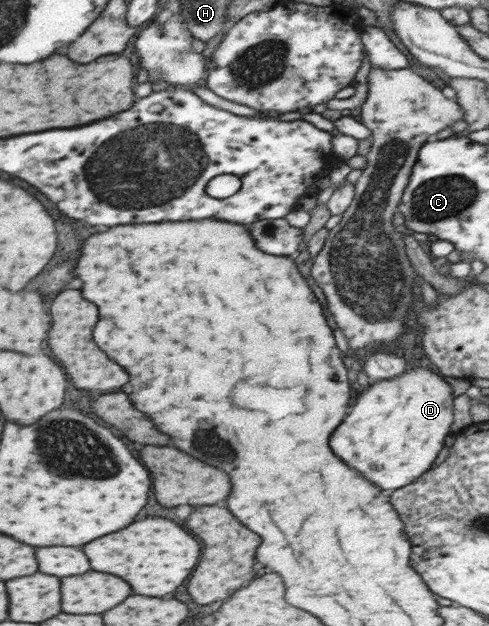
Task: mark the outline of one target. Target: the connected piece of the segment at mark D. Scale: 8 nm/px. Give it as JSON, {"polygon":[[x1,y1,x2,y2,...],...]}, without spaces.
{"polygon":[[428,367,407,369,393,380,373,382,333,432,331,450,349,466,365,474,381,490,392,492,415,482,427,472,450,433,453,388]]}

